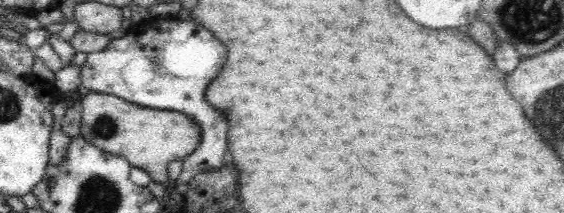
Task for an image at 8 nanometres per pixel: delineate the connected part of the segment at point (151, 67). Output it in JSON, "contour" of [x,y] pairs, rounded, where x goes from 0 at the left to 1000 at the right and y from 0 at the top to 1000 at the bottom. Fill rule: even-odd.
{"contour":[[[270,85],[264,113],[255,113],[250,160],[225,155],[218,178],[197,188],[186,239],[154,254],[138,347],[140,394],[160,432],[197,441],[268,516],[326,535],[353,596],[353,676],[323,751],[323,808],[310,850],[317,911],[328,911],[330,864],[346,822],[392,798],[402,714],[402,573],[395,535],[378,516],[360,460],[363,394],[388,347],[402,235],[363,131],[342,113],[337,94]]]}

